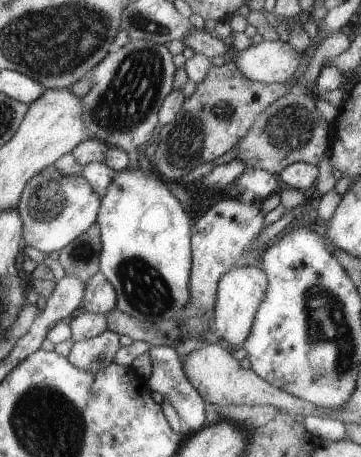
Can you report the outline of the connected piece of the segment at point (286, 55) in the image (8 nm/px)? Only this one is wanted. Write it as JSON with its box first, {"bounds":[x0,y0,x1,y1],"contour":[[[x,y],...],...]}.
{"bounds":[229,41,302,83],"contour":[[[263,41],[257,46],[250,46],[245,51],[236,51],[231,54],[229,59],[233,60],[246,77],[260,83],[285,83],[293,79],[293,74],[297,72],[301,64],[302,54],[293,48],[289,41]]]}

